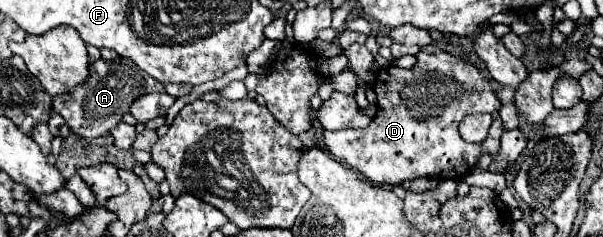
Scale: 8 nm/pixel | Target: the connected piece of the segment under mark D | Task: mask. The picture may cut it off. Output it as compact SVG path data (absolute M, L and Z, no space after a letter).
M420 51L416 55L414 69L400 69L400 67L382 67L376 73L376 99L378 99L378 113L370 121L366 129L340 129L340 131L324 131L324 143L334 159L346 163L348 167L356 169L364 179L372 183L390 183L396 185L406 179L462 179L472 167L478 165L484 153L490 153L496 159L500 151L500 137L504 131L496 131L496 139L484 139L482 143L468 143L458 133L458 123L470 113L490 113L492 109L500 107L490 81L484 73L468 63L460 61L444 51Z

